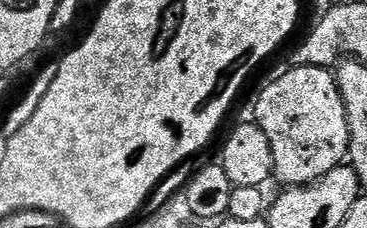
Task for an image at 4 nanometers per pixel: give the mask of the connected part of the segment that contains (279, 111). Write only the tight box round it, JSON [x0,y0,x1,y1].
[254,65,350,188]

